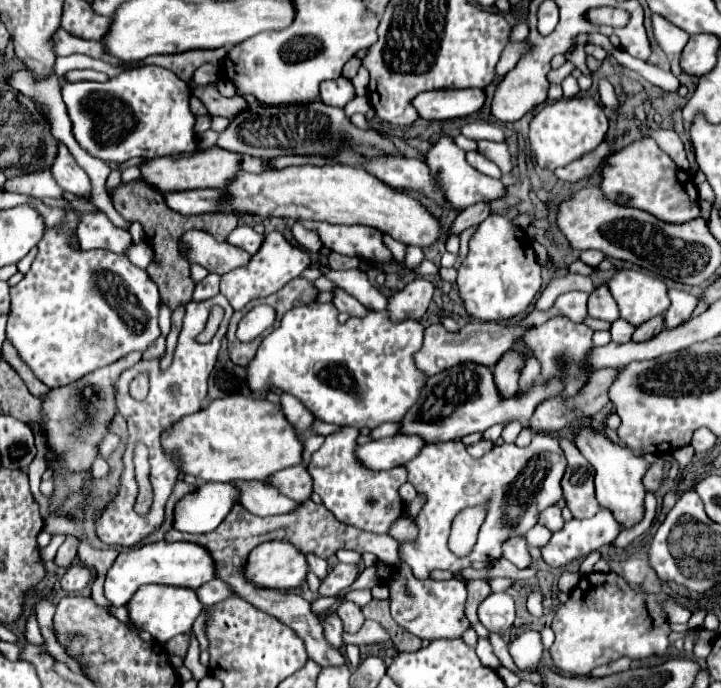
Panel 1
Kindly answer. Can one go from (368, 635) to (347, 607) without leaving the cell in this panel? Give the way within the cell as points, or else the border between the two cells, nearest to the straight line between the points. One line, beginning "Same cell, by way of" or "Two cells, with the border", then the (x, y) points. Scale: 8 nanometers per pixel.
Two cells, with the border (343, 630), (346, 631), (348, 634), (354, 635), (360, 631), (360, 628), (362, 628), (362, 626), (364, 625), (365, 620)

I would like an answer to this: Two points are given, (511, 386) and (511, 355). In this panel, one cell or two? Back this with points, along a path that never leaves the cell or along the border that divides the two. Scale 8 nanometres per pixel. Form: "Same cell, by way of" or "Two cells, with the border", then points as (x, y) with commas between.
Same cell, by way of (508, 371)

